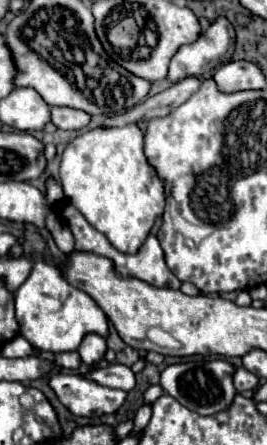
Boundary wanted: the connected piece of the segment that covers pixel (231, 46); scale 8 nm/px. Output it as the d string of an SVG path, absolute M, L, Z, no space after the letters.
M217 18L207 32L193 44L177 50L169 64L169 80L179 82L187 76L201 76L217 68L219 62L229 62L235 50L235 30L227 18Z

